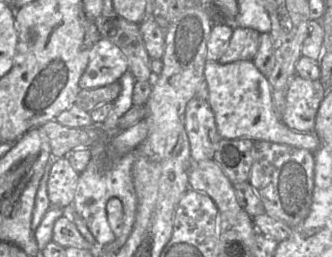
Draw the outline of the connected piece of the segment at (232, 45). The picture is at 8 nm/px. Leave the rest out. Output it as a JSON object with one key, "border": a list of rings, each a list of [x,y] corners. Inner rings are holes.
{"border":[[[234,25],[232,37],[218,62],[228,64],[239,60],[252,61],[258,50],[259,38],[258,31]]]}

